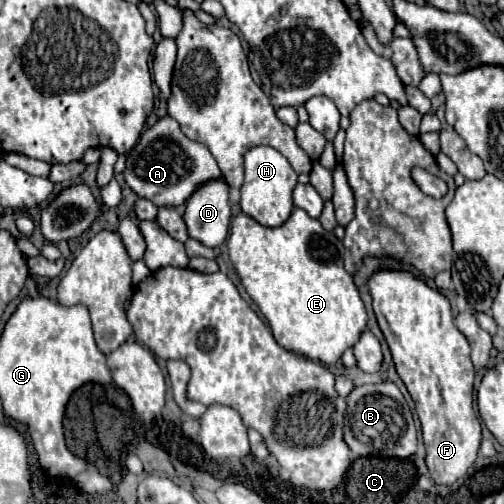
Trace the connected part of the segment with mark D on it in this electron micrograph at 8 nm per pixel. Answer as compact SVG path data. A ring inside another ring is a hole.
M224 177L202 183L186 201L188 235L206 247L220 247L230 225L230 187Z

